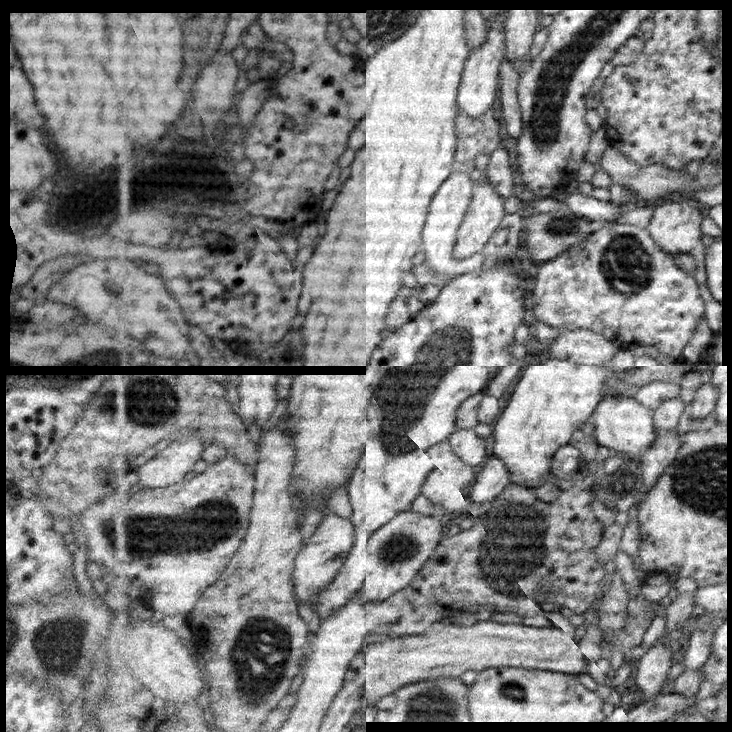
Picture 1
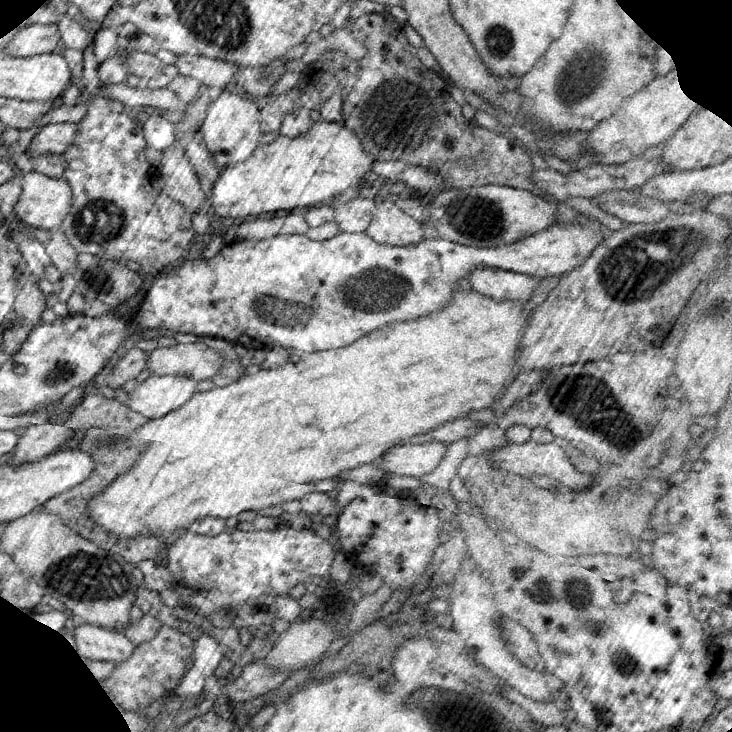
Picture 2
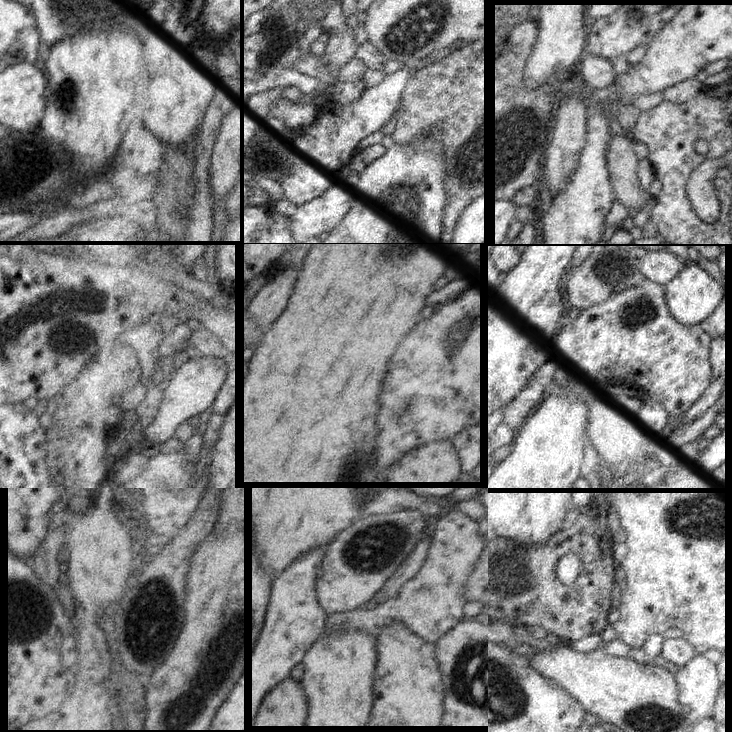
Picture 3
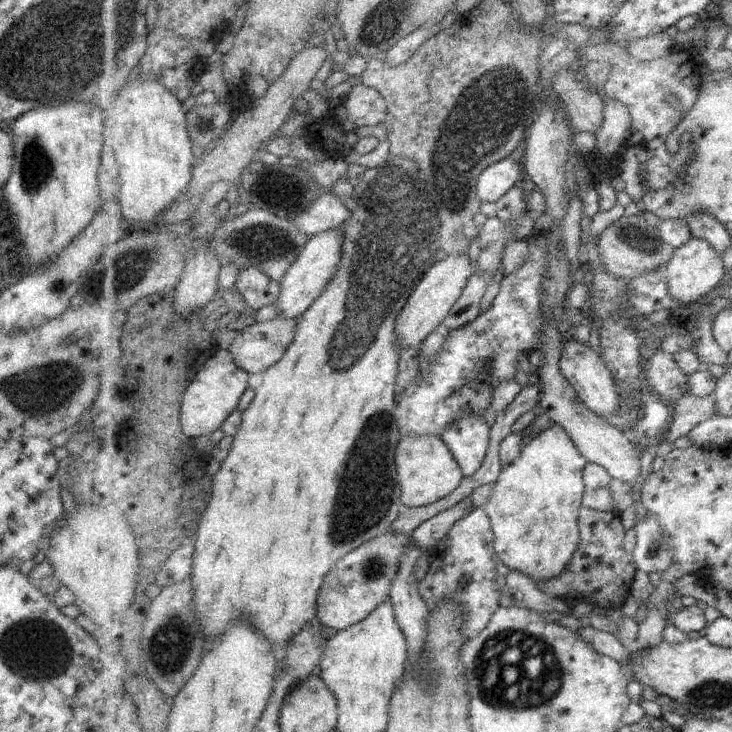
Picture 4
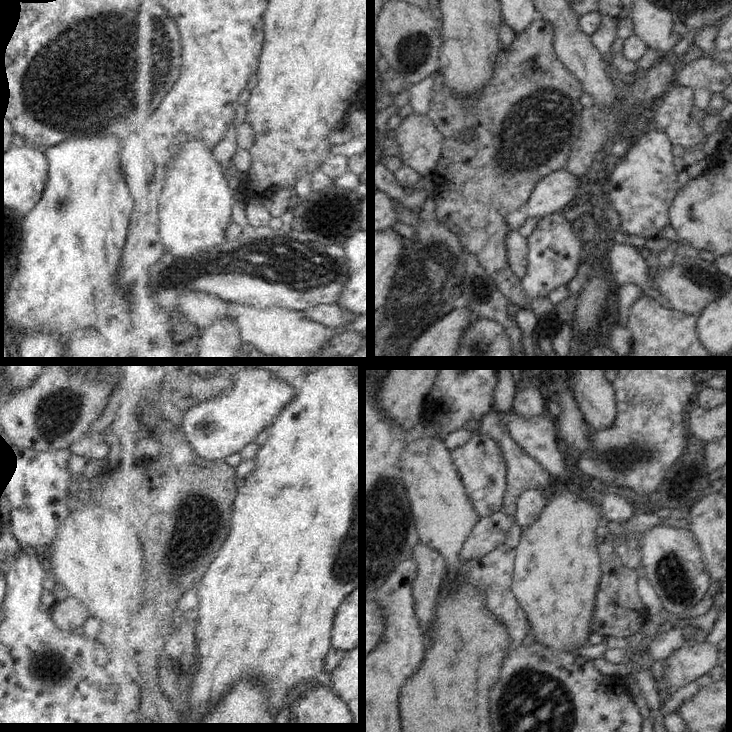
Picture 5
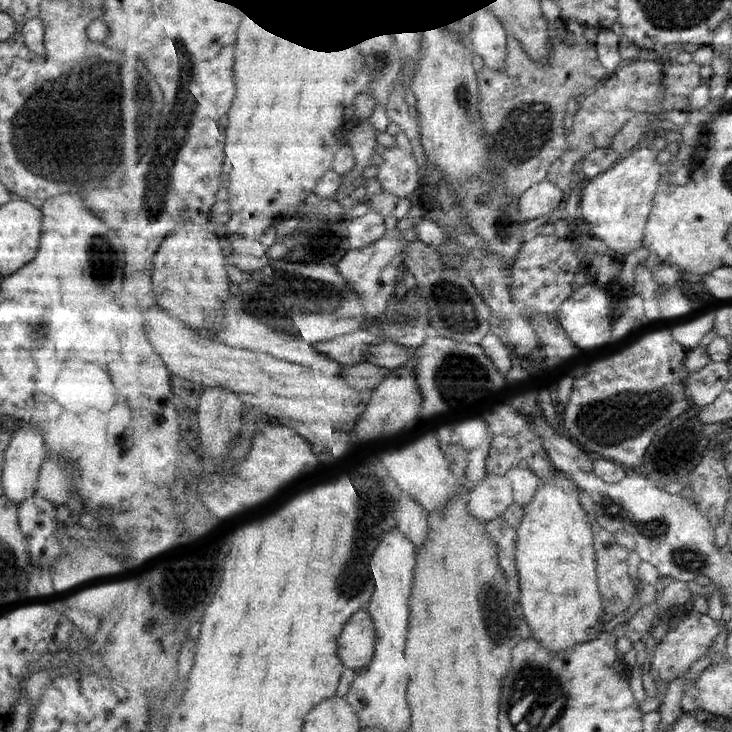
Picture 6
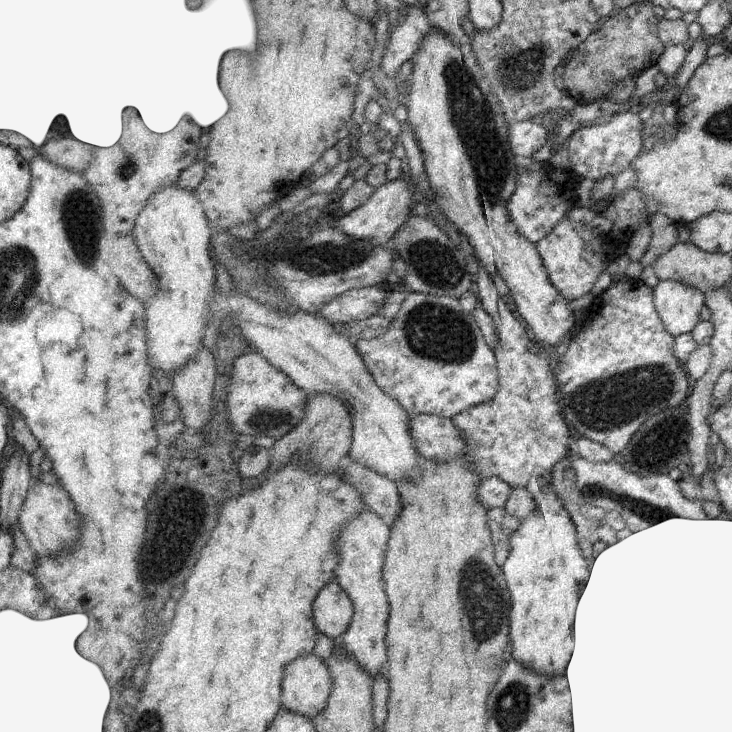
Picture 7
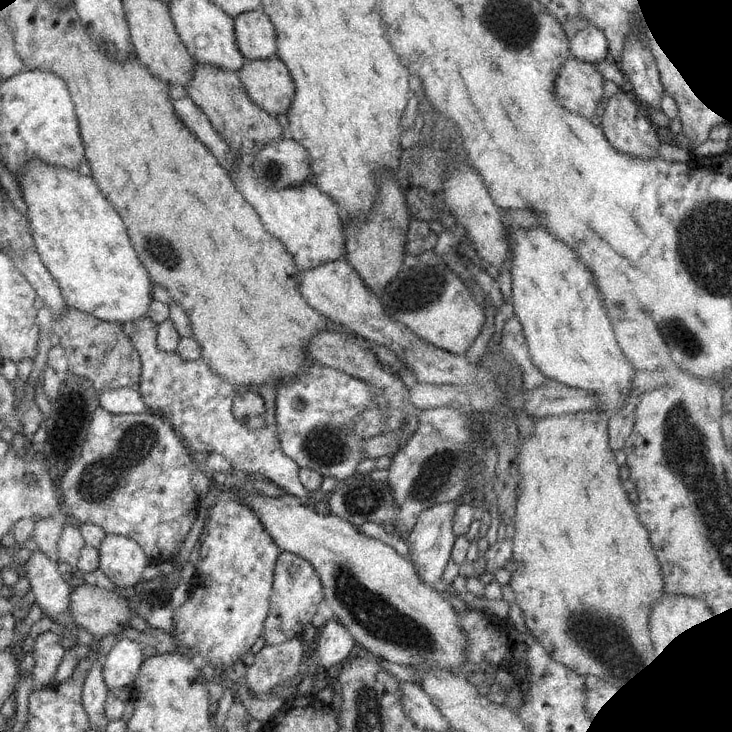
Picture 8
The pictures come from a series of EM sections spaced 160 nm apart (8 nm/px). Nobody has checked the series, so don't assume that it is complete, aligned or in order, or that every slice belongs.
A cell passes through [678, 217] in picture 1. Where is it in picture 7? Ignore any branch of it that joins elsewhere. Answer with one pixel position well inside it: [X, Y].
[680, 305]

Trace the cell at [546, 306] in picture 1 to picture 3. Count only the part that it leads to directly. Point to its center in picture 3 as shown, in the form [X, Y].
[631, 335]

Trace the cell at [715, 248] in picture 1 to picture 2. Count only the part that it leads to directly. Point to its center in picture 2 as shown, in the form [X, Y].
[55, 137]

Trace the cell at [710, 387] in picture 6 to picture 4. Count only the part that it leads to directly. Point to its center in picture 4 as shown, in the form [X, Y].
[664, 375]

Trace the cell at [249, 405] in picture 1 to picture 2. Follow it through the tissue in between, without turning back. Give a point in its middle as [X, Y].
[411, 458]

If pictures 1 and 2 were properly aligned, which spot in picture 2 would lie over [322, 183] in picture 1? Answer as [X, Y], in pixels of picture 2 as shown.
[270, 529]

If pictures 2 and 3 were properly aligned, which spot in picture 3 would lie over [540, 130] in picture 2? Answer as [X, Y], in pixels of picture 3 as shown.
[398, 651]

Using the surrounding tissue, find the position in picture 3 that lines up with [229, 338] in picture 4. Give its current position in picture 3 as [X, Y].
[229, 317]

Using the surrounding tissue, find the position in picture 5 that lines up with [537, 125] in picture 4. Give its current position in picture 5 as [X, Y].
[576, 151]

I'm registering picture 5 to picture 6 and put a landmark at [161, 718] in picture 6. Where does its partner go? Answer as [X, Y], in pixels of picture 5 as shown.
[150, 691]

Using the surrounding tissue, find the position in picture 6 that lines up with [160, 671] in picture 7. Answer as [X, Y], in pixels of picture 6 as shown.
[183, 704]

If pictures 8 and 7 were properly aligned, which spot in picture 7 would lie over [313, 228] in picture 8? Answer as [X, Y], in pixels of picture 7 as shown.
[341, 524]

